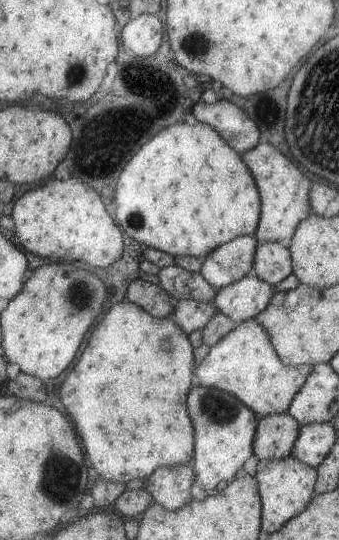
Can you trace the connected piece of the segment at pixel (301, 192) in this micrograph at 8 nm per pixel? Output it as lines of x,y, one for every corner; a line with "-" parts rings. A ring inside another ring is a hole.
261,143
258,147
243,155
244,161
252,169
261,193
261,222
256,237
261,244
266,242
288,243
300,221
308,217
311,205
308,205
310,181
292,165
292,161
274,145

